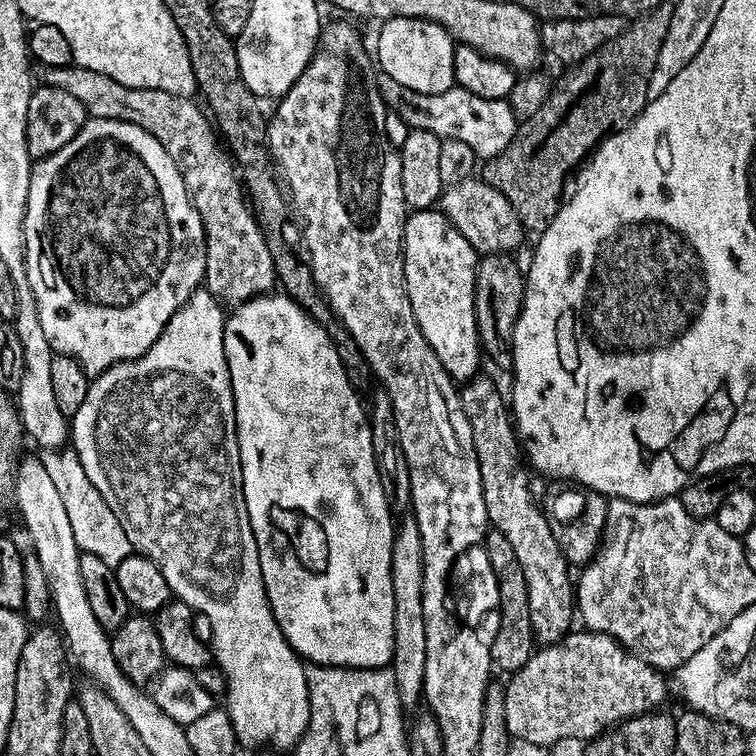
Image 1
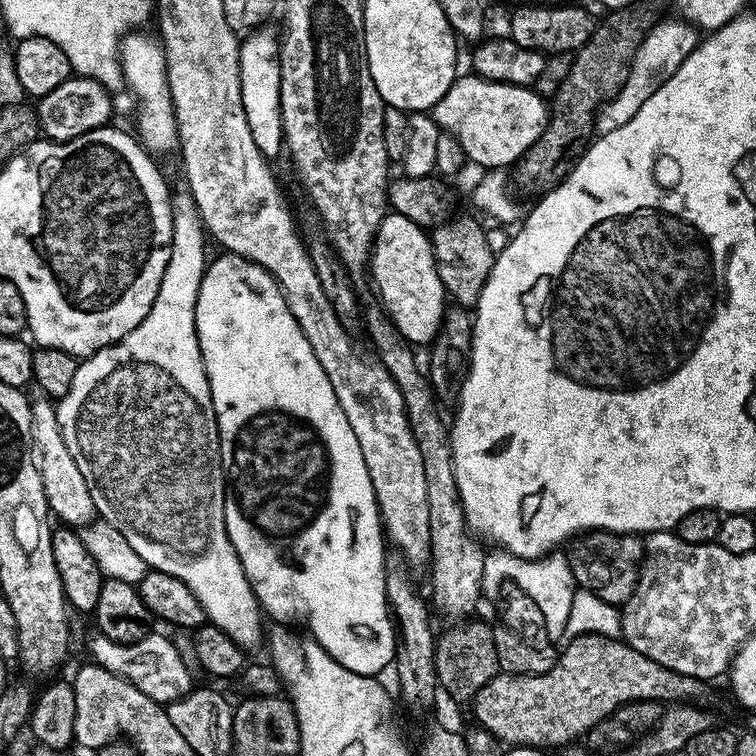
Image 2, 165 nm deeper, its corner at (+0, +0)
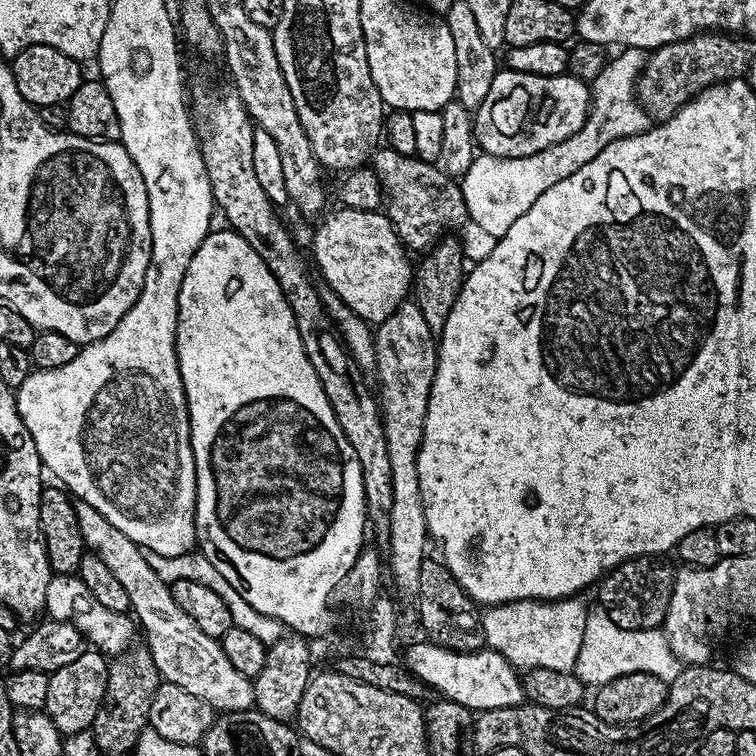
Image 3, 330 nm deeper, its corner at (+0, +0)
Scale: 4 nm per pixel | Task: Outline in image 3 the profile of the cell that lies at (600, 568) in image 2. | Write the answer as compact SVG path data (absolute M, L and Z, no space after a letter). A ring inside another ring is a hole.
M638 556L634 560L626 560L612 569L607 576L599 581L599 603L609 612L611 621L624 630L642 630L643 628L659 629L666 618L666 610L670 606L670 594L672 593L672 577L674 568L667 564L667 559L656 556Z

